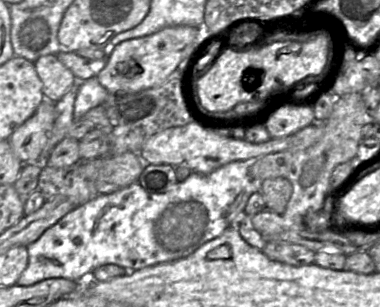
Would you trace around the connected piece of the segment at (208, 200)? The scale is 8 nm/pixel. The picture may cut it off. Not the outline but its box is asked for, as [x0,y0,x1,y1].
[16,161,262,286]

